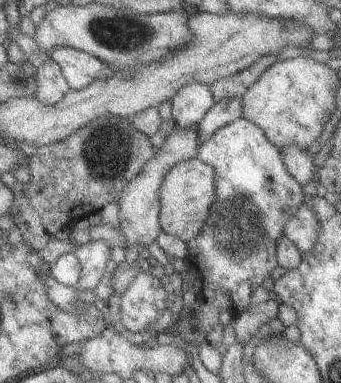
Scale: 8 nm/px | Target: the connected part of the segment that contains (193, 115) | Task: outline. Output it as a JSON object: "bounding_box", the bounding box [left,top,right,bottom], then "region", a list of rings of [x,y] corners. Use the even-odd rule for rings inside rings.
{"bounding_box":[172,83,213,127],"region":[[[187,83],[173,96],[172,119],[179,127],[198,125],[213,104],[210,86],[202,83]]]}

